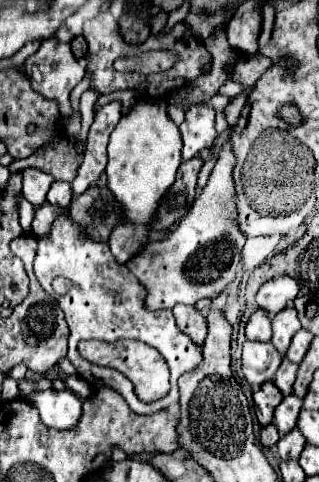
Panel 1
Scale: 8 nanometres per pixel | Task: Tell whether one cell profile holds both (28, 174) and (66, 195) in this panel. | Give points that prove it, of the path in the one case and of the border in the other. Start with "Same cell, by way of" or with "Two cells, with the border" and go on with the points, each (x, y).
Two cells, with the border (47, 202), (47, 193), (49, 192), (51, 185), (56, 180)

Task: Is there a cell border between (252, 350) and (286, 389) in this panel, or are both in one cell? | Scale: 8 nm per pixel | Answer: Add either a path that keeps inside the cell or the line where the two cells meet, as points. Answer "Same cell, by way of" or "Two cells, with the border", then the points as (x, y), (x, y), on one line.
Two cells, with the border (274, 382), (277, 374), (277, 369), (279, 369), (279, 367), (281, 366), (282, 358)

